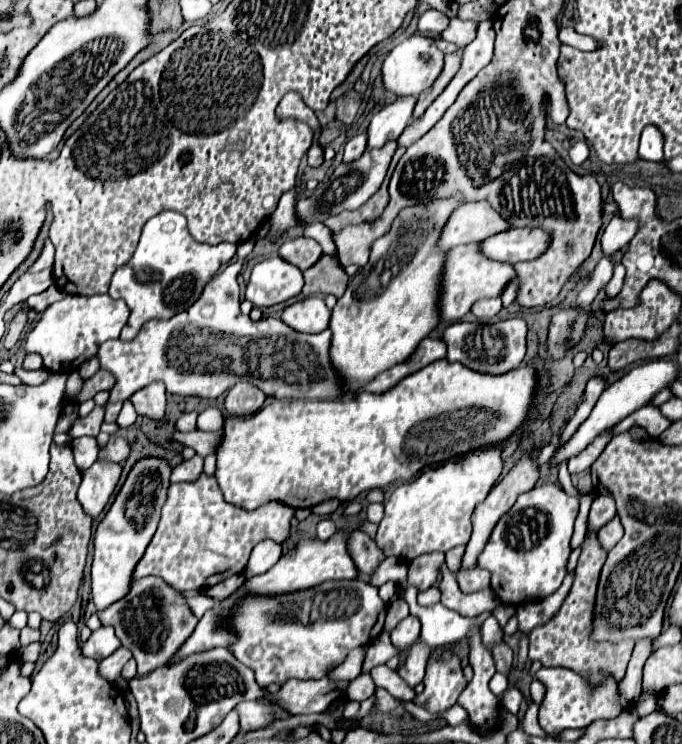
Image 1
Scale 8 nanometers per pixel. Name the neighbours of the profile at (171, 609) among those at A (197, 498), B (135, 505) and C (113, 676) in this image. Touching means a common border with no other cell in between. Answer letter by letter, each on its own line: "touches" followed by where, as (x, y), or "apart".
A: touches (162, 579)
B: touches (119, 599)
C: touches (129, 649)

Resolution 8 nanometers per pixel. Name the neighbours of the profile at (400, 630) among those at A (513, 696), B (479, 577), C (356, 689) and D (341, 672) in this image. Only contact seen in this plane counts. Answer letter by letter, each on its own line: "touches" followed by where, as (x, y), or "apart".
A: apart
B: apart
C: apart
D: apart

